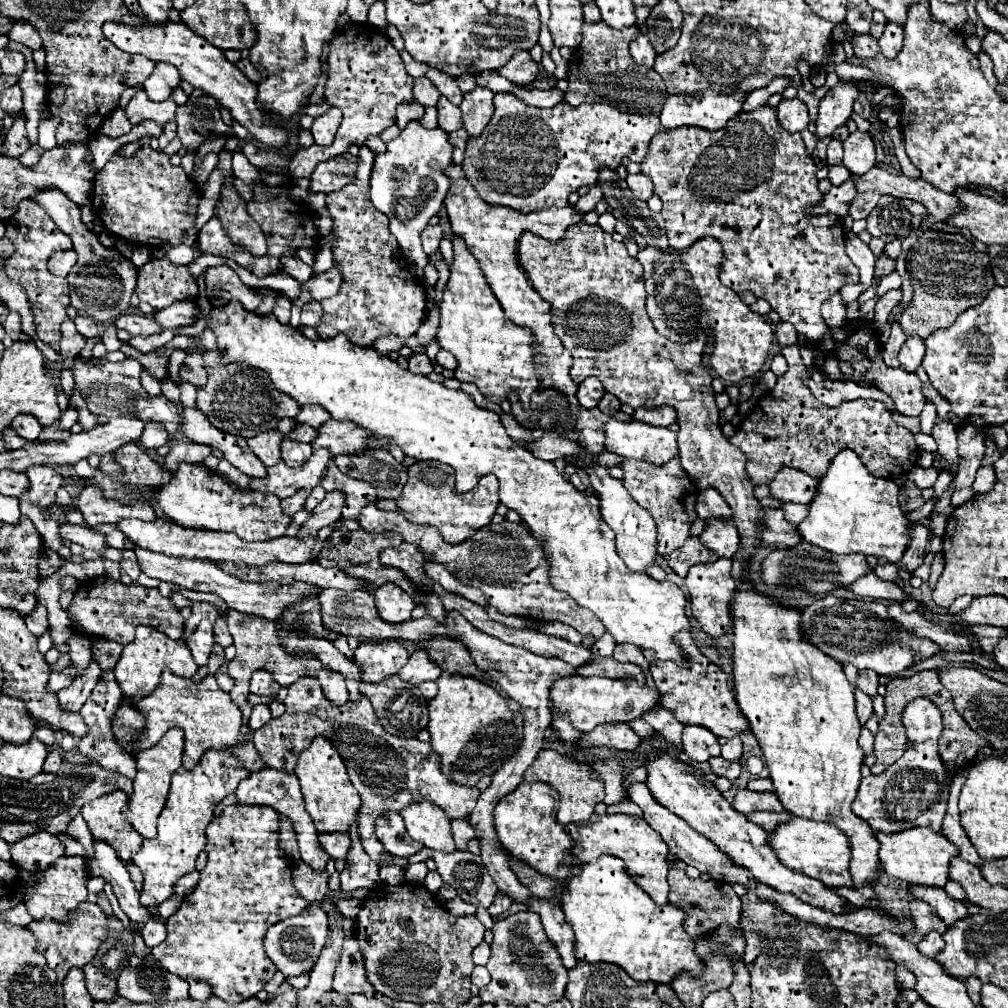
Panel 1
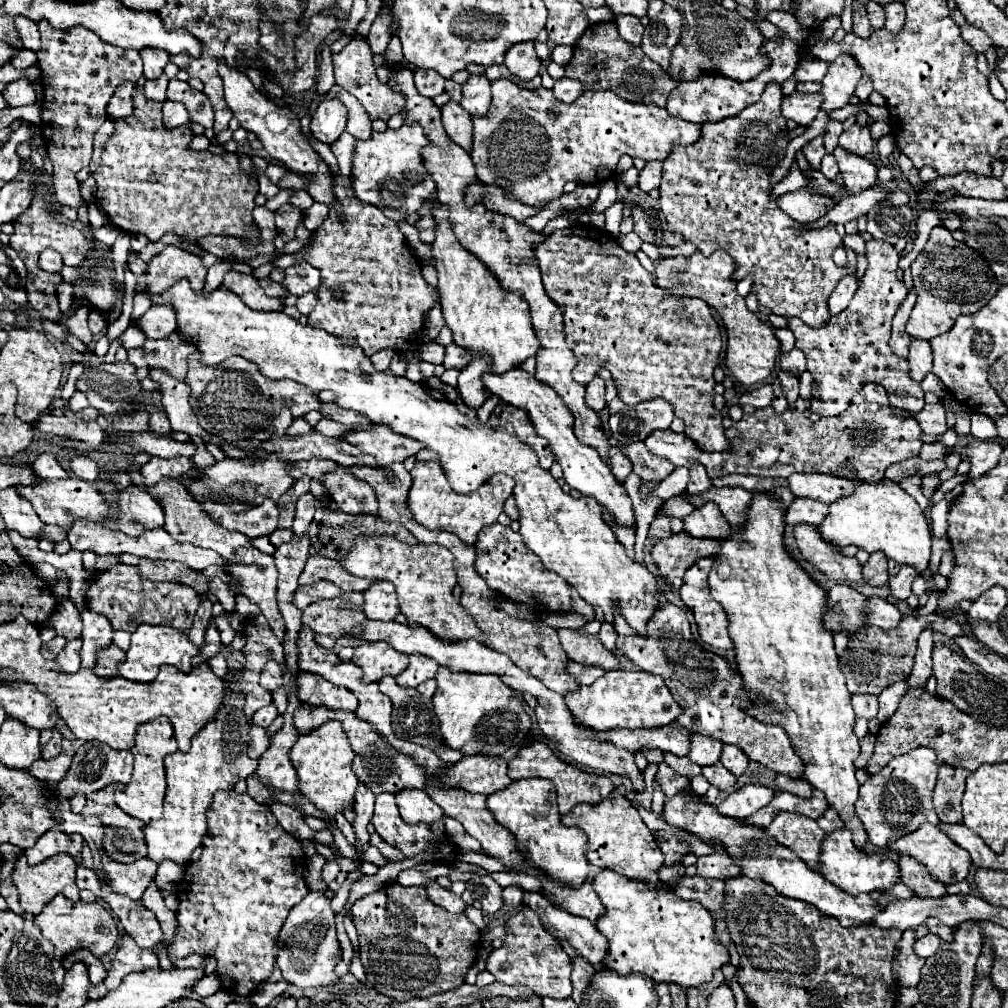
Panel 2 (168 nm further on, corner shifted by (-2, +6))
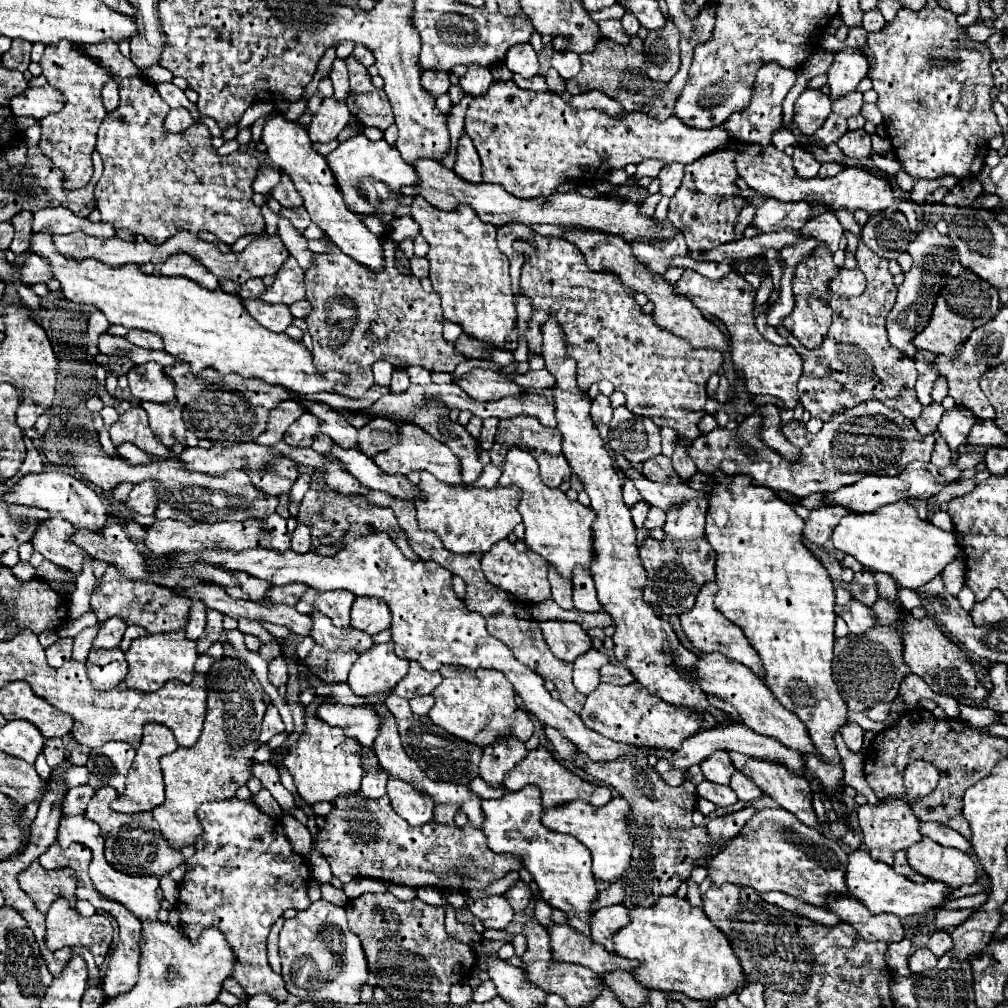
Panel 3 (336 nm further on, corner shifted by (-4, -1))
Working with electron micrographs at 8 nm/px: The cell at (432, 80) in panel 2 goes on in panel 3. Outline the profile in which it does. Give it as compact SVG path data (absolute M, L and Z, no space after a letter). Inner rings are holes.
M423 72L421 86L425 88L425 92L429 92L433 98L437 98L449 90L449 86L451 86L449 74L447 72Z

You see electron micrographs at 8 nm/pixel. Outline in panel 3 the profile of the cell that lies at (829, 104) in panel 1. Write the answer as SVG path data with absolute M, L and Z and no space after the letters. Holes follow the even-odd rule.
M841 50L835 54L835 60L827 72L829 98L839 100L855 92L857 84L867 76L869 64L859 50Z

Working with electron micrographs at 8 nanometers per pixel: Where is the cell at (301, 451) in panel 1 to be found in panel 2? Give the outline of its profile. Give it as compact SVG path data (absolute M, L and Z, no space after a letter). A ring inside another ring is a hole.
M299 417L299 419L293 419L291 427L287 429L287 435L297 437L297 435L303 435L303 433L309 433L309 431L311 431L311 425L303 417Z

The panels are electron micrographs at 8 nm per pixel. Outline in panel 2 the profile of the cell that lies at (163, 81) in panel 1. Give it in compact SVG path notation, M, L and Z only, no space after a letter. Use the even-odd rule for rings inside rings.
M143 49L139 55L143 57L145 79L159 77L163 73L163 67L169 63L169 53L163 53L163 49Z

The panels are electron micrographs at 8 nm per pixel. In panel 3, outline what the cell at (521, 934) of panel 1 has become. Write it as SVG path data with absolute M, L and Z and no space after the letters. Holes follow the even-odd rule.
M537 918L525 922L523 936L527 938L527 950L521 956L521 960L523 960L521 970L523 970L523 976L529 984L541 988L547 994L561 996L569 1006L581 1006L581 1004L585 1004L585 1000L593 1000L599 994L599 988L597 988L599 976L595 972L591 972L589 968L585 968L581 964L565 964L565 962L553 960L549 932L545 926L541 926L537 922Z

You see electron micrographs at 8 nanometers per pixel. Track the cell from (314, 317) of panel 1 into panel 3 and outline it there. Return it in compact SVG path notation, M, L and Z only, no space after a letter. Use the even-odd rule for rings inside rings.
M301 300L301 302L297 302L297 304L291 304L289 310L291 310L291 314L293 314L295 318L307 318L313 308L311 308L309 300Z

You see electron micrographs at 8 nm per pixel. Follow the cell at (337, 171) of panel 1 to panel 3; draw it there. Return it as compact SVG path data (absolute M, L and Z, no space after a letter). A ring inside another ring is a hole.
M261 166L259 172L257 172L253 190L255 192L261 192L261 194L269 194L279 182L281 182L281 172L279 170L269 168L269 166Z

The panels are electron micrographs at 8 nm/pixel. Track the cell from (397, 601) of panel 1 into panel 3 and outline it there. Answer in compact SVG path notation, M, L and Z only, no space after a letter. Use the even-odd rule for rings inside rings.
M355 598L351 608L351 626L369 634L379 634L391 626L391 610L379 598Z

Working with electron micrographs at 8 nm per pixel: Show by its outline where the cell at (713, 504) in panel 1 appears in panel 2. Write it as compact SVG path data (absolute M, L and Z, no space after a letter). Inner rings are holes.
M693 465L689 467L689 485L687 485L687 493L689 495L699 495L703 491L707 491L711 485L711 479L707 477L707 471L703 465Z

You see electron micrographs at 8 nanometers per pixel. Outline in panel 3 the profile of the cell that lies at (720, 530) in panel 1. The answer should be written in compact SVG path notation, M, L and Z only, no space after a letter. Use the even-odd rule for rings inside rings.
M689 500L667 512L667 522L663 526L665 534L673 538L705 538L705 516L707 500Z

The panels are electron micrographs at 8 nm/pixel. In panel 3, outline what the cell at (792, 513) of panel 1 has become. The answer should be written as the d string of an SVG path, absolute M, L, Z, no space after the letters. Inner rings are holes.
M821 506L821 508L811 510L809 518L805 520L803 536L813 544L823 546L829 540L833 528L839 524L839 520L845 514L849 514L849 510L841 506Z

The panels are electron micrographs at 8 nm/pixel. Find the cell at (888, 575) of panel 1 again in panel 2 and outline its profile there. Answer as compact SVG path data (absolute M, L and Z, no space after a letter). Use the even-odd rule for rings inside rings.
M871 553L869 561L863 565L863 583L871 587L883 587L887 579L887 557L883 557L883 553Z

